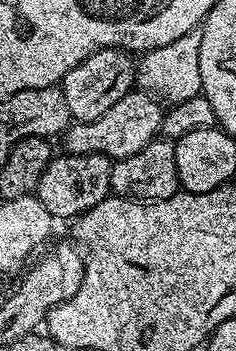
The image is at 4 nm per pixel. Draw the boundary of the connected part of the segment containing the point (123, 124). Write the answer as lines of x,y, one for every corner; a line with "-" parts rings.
132,89
113,109
101,113
101,117
84,123
68,123
61,136
62,150
69,155
104,155
113,161
133,157
133,153
141,153
160,134
164,112
164,104
150,91

